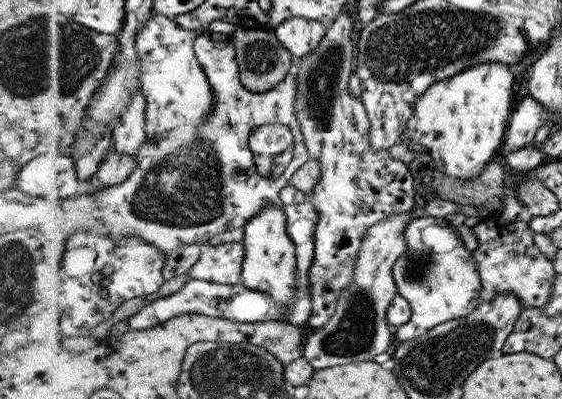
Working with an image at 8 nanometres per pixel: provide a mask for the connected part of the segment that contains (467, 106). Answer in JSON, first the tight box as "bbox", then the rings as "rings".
{"bbox":[401,62,515,179],"rings":[[[503,62],[475,64],[429,86],[417,99],[415,112],[405,123],[401,140],[426,147],[439,173],[459,179],[477,177],[505,136],[515,82],[509,65]]]}

